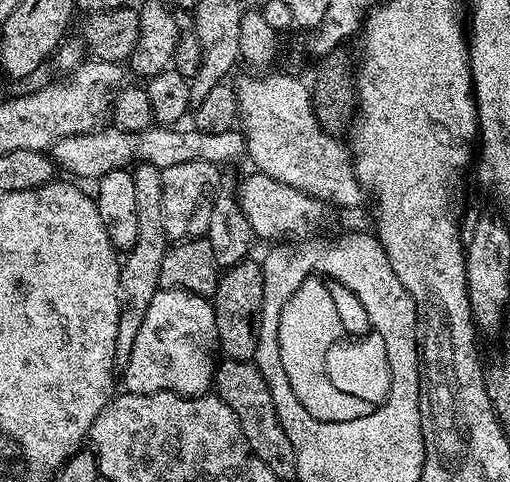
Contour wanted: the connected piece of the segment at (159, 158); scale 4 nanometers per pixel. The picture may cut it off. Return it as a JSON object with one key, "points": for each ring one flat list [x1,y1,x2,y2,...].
{"points":[[114,126,107,127,61,138,49,149,51,159,62,171,64,168,75,176,84,176,85,179,94,181,118,168,130,169,136,162,152,164,162,170,169,166,181,166,181,162,209,162,222,166,244,159,245,156,245,137,239,130,205,134,198,132,194,126,188,127,188,132,182,132,182,127,179,126,152,126,143,132,122,132]]}

